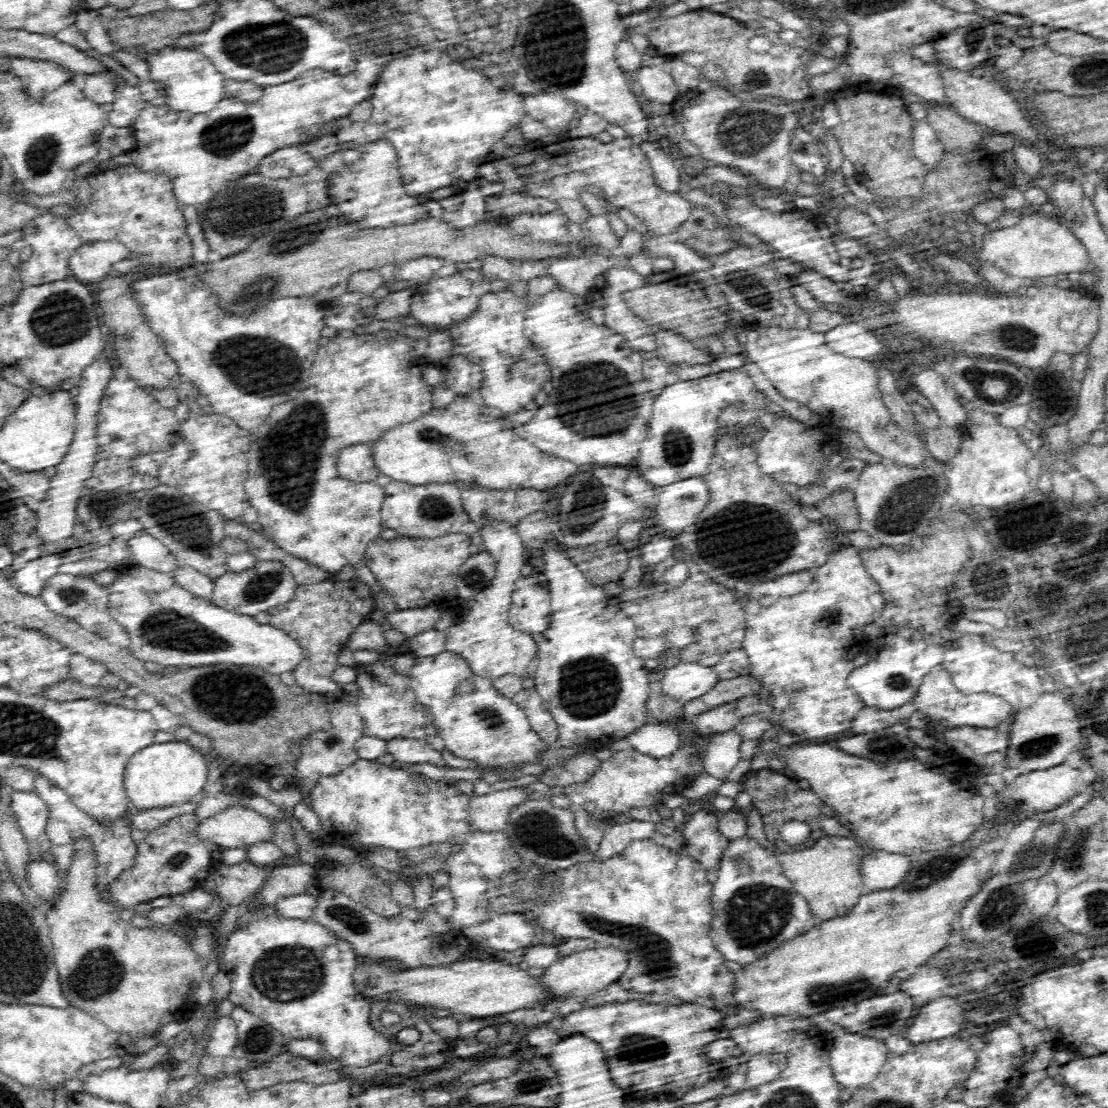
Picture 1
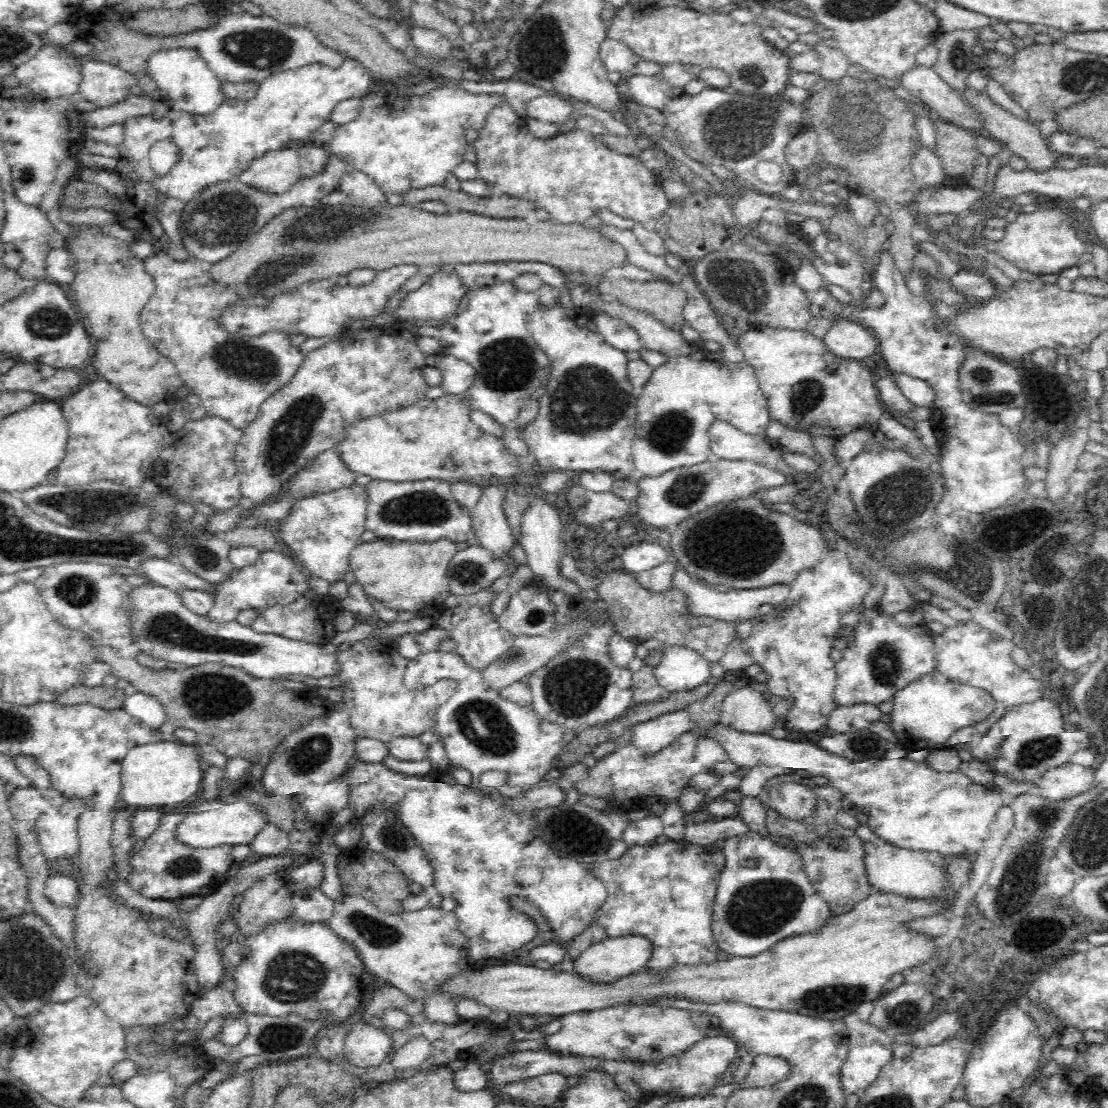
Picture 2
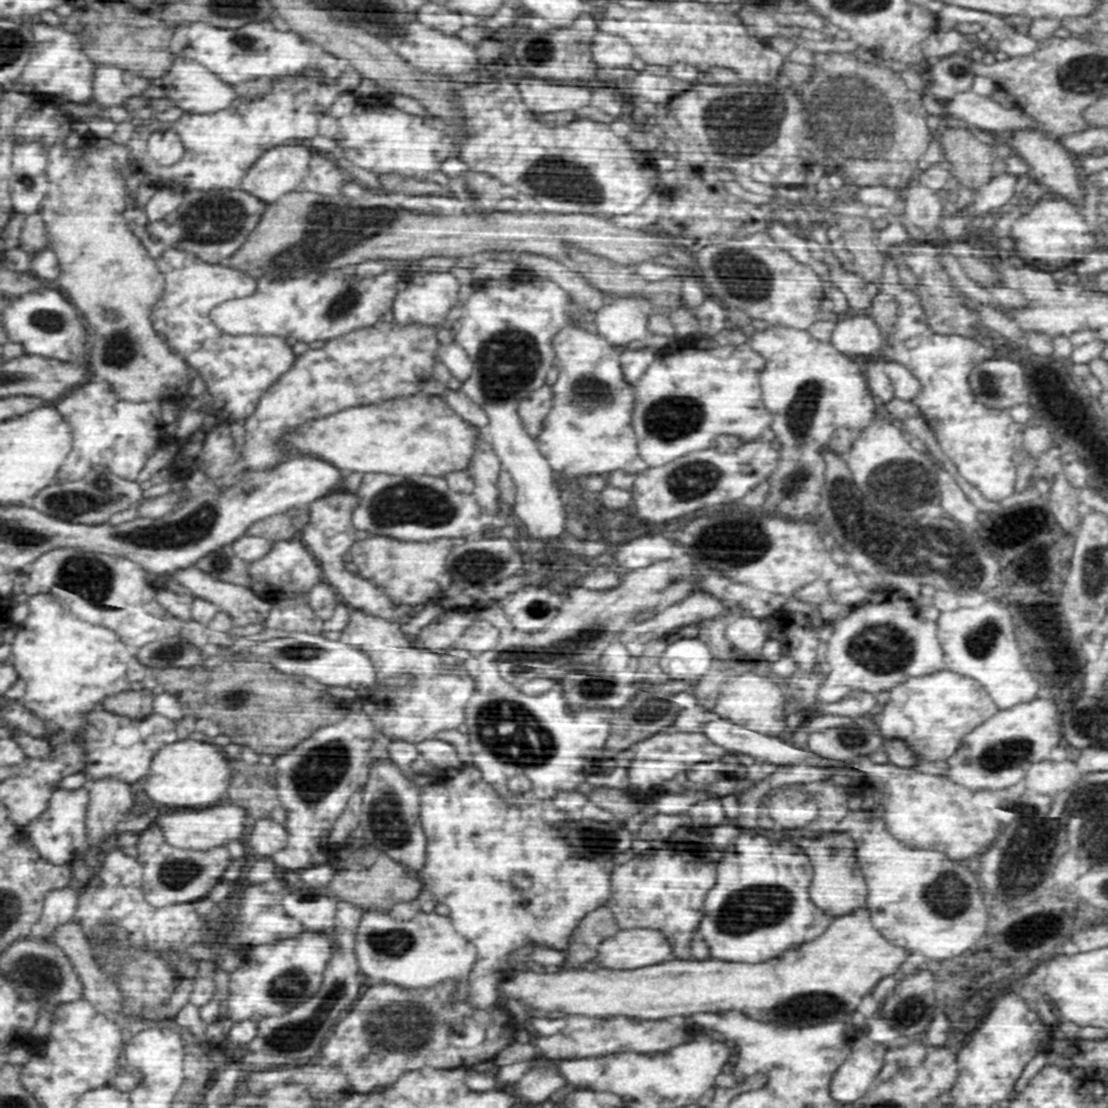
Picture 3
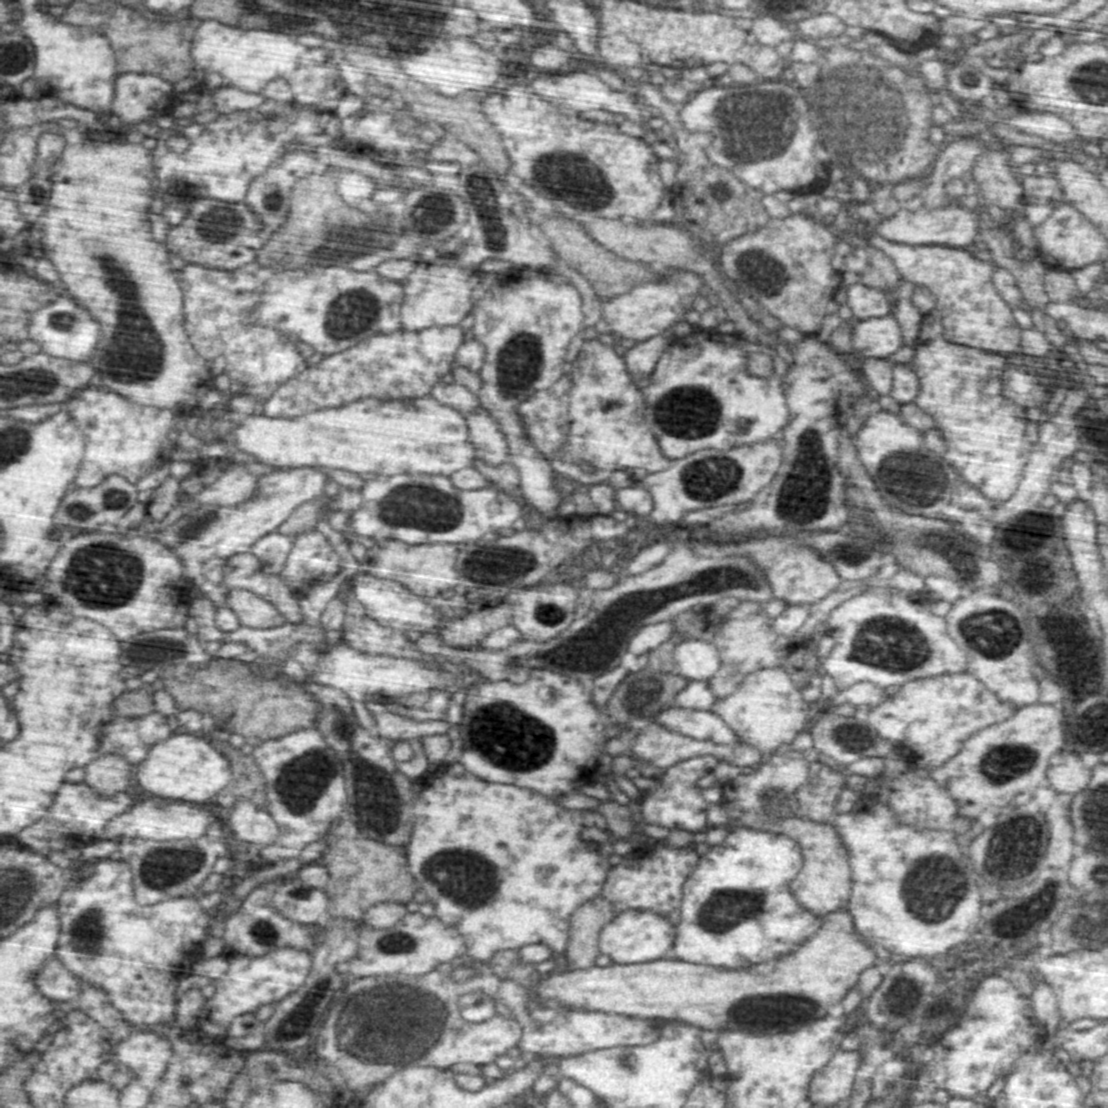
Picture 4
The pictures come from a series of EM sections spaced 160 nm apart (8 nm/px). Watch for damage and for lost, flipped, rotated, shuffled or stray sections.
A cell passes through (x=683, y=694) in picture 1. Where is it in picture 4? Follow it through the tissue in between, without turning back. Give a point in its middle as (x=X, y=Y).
(x=695, y=660)

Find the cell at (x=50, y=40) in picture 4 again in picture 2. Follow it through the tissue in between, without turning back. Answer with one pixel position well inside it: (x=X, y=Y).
(x=54, y=72)

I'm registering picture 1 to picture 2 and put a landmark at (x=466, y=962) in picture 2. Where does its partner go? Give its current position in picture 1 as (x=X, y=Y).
(x=455, y=963)

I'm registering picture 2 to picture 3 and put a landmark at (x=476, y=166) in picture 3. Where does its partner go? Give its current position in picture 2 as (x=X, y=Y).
(x=476, y=169)

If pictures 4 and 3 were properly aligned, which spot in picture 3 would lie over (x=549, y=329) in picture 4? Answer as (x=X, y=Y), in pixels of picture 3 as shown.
(x=538, y=327)

